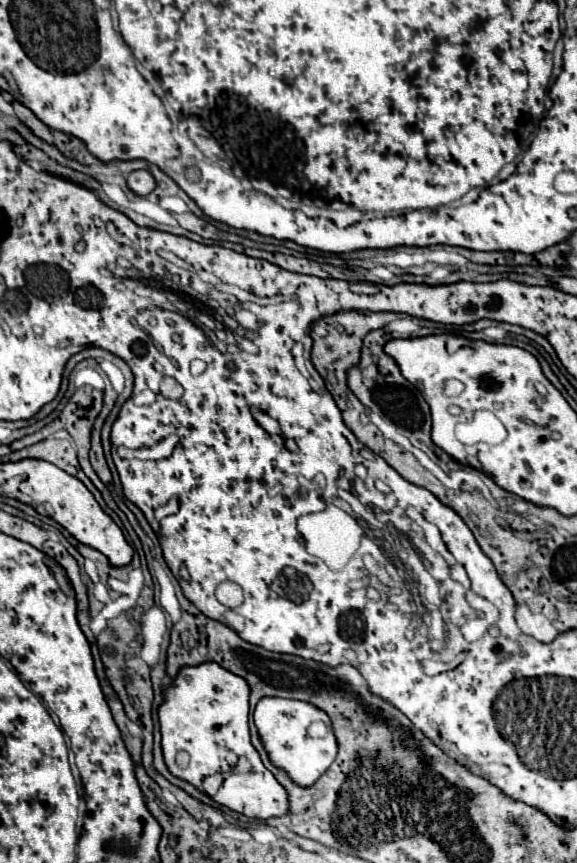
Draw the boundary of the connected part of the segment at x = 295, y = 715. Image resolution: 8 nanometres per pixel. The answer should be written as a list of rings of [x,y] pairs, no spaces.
[[[262,698],[254,710],[254,722],[270,760],[286,770],[300,786],[312,786],[336,758],[336,736],[330,716],[318,706],[288,698]]]

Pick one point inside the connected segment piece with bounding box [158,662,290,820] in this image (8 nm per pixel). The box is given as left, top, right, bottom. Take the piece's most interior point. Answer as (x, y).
(206, 708)

